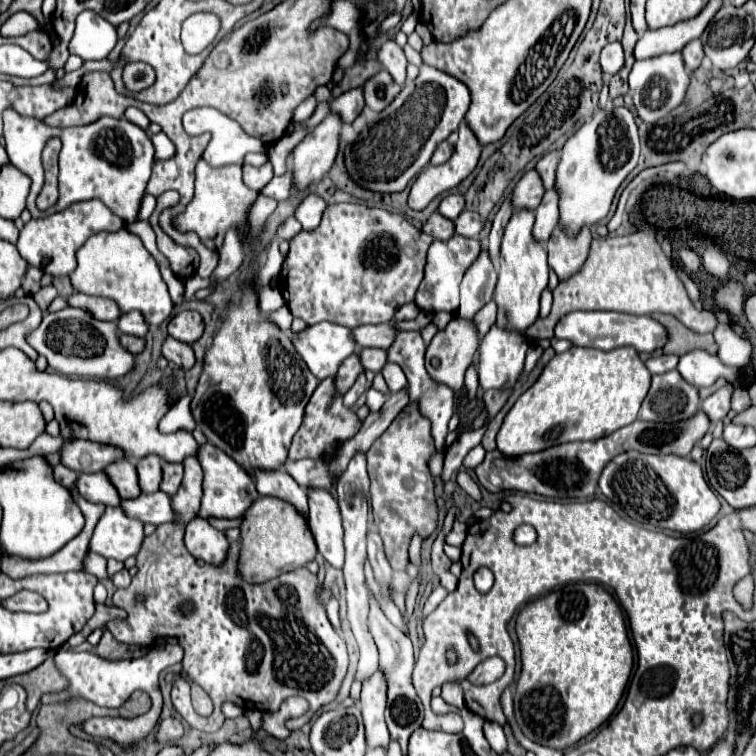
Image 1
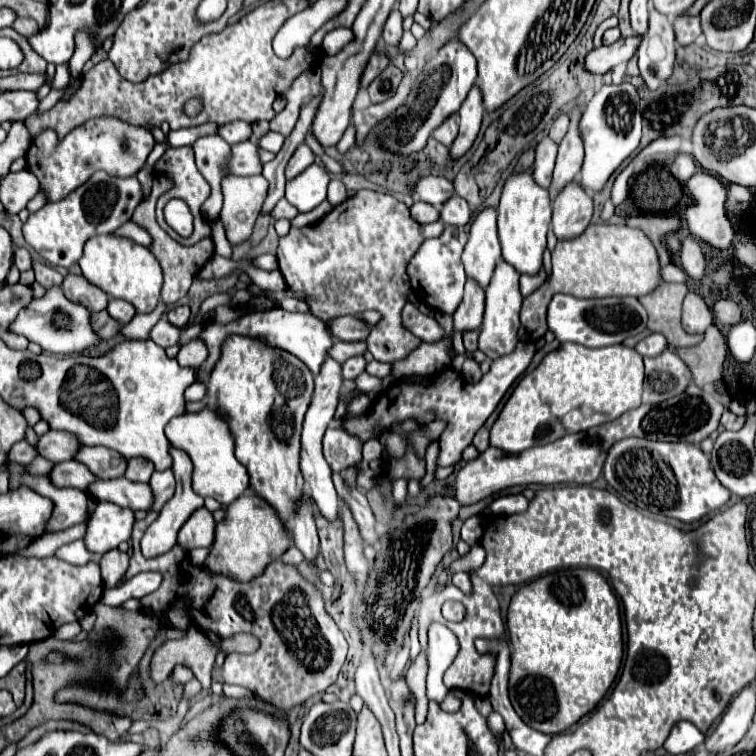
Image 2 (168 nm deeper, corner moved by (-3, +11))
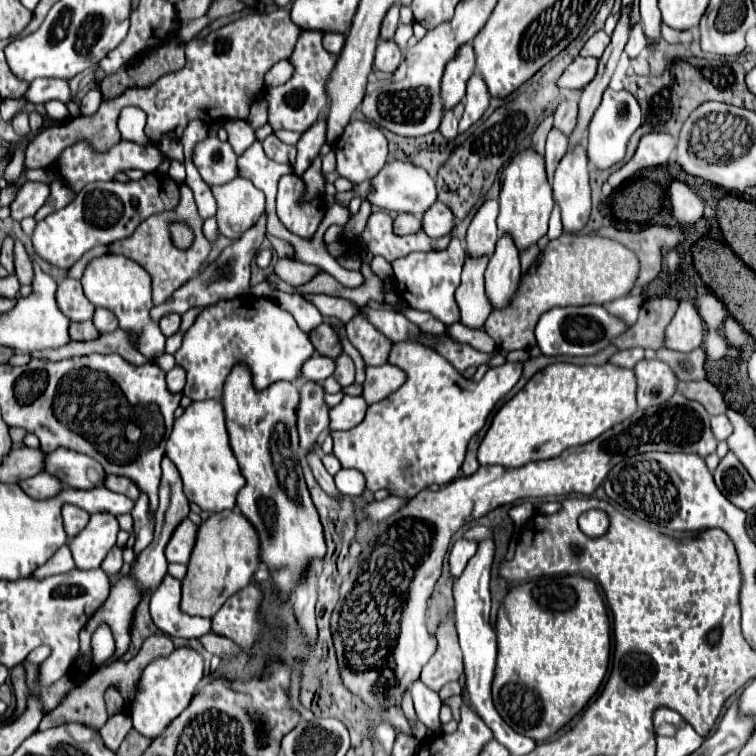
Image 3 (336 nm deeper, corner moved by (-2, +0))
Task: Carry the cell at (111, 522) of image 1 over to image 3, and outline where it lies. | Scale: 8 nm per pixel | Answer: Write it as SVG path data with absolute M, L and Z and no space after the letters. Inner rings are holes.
M96 513L90 517L90 523L80 531L80 535L68 541L74 563L78 569L96 569L102 565L108 549L116 545L116 535L120 527L114 515Z

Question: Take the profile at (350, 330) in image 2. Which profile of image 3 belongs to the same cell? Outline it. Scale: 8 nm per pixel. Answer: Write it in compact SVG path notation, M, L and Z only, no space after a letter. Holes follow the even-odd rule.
M328 323L318 325L314 331L308 333L308 337L310 337L316 353L320 353L320 355L336 359L336 355L342 351L338 337L336 337L336 333L332 331L332 327Z

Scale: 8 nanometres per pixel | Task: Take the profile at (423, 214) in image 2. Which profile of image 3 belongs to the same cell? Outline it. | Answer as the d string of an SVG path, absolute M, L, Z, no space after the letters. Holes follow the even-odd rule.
M400 213L394 219L394 233L396 235L410 235L410 233L418 233L418 231L420 231L420 219L416 219L414 215Z

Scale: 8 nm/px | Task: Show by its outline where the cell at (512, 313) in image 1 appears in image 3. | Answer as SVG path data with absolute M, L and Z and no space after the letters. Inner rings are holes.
M532 147L520 151L502 171L500 177L500 215L498 215L498 231L510 233L516 239L516 245L522 249L534 245L548 231L550 211L554 207L552 187L546 177L544 157Z

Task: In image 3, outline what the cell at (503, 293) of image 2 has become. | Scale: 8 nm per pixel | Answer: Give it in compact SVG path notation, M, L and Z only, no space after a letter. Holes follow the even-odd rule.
M500 235L486 269L486 291L494 309L506 307L520 281L520 259L510 235Z

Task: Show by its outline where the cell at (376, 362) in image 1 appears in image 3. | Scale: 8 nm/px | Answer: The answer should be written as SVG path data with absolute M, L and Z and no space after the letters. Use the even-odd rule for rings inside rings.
M312 355L304 365L300 367L300 377L298 381L314 381L314 383L324 383L326 377L330 377L334 371L334 359L324 357L324 355Z

